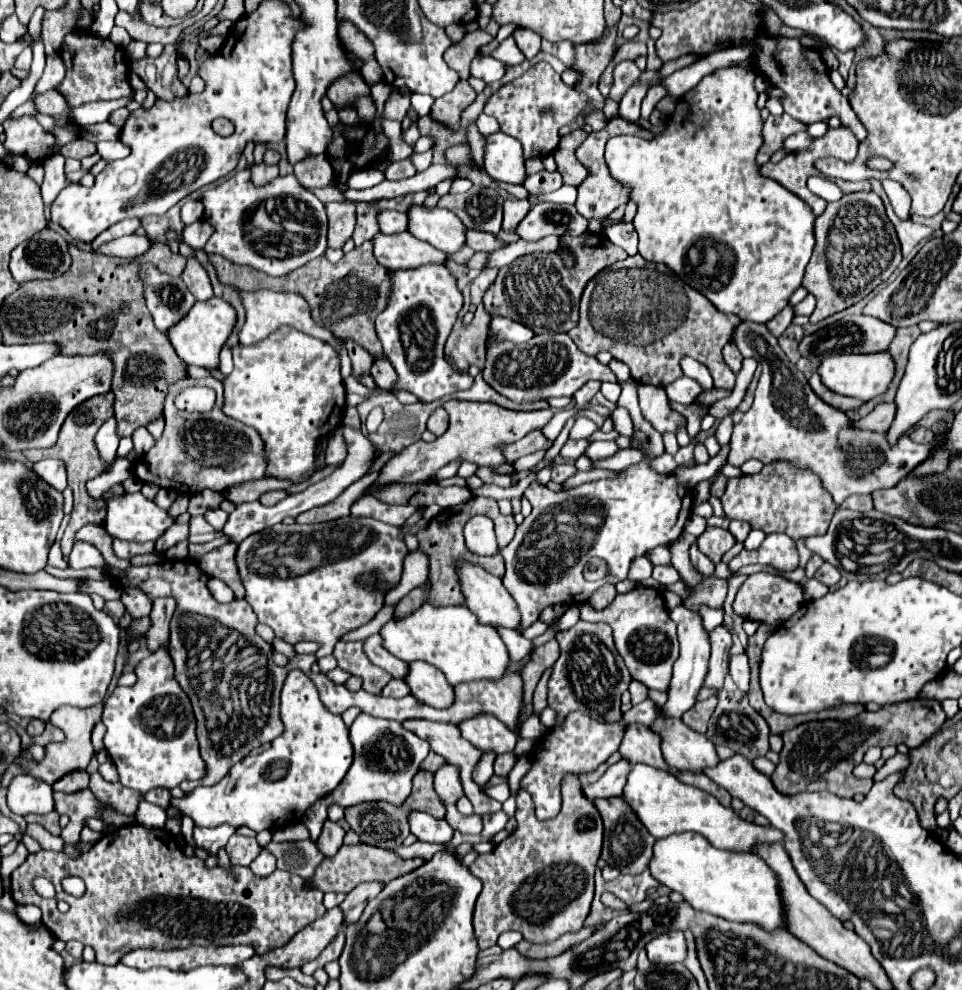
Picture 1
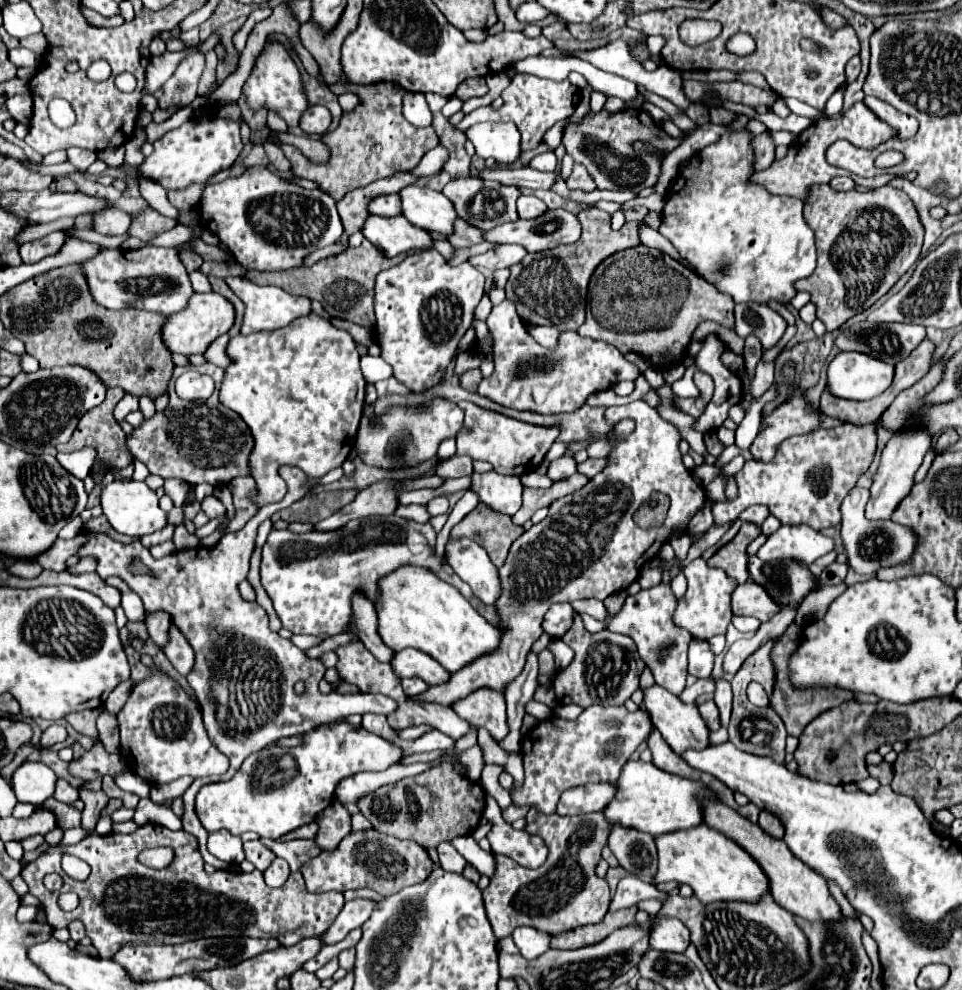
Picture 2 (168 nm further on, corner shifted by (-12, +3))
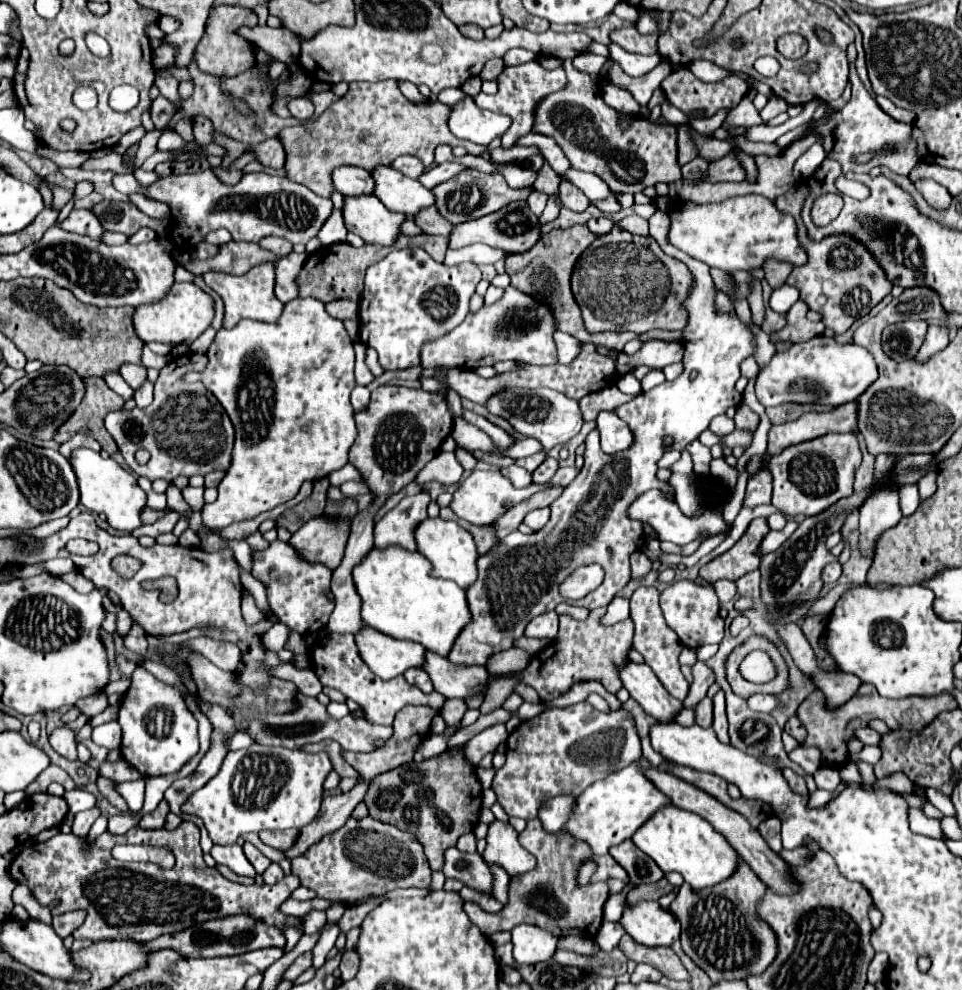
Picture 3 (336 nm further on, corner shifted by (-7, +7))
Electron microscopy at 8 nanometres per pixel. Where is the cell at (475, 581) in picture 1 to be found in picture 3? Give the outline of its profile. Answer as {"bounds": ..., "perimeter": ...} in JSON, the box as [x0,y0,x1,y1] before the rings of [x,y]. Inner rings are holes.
{"bounds":[415,517,479,589],"perimeter":[[[437,517],[437,519],[425,519],[417,527],[415,539],[417,539],[419,553],[431,561],[433,573],[437,577],[451,579],[463,589],[473,585],[473,581],[477,579],[477,557],[479,557],[479,553],[477,553],[477,547],[473,545],[473,537],[469,531],[459,527],[455,521],[443,521],[441,517]]]}

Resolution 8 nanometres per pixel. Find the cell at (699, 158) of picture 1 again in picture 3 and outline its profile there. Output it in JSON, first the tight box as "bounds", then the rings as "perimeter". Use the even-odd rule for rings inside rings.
{"bounds":[669,195,805,271],"perimeter":[[[739,195],[719,203],[693,203],[693,201],[675,201],[671,211],[671,231],[669,241],[691,255],[707,263],[709,267],[721,271],[753,271],[763,267],[765,261],[785,261],[791,265],[805,265],[805,249],[801,249],[797,237],[795,219],[787,213],[781,213],[775,203],[761,195]]]}

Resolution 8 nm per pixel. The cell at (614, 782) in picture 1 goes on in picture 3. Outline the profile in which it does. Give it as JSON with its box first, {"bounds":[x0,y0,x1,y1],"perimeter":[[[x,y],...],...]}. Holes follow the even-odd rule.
{"bounds":[539,795,577,833],"perimeter":[[[569,795],[551,797],[551,801],[545,801],[545,805],[539,809],[539,819],[547,831],[553,833],[565,827],[565,821],[569,819],[569,809],[573,809],[573,801],[577,801],[577,797]]]}

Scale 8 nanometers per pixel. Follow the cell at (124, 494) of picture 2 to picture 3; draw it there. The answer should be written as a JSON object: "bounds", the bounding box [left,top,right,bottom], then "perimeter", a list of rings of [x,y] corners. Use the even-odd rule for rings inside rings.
{"bounds":[71,449,147,533],"perimeter":[[[91,449],[73,451],[71,465],[79,481],[81,505],[85,509],[91,509],[91,513],[105,513],[107,523],[117,531],[131,533],[133,529],[143,525],[141,511],[147,505],[147,493],[137,485],[137,477],[133,473],[125,471],[111,457],[103,459],[97,451],[91,451]]]}

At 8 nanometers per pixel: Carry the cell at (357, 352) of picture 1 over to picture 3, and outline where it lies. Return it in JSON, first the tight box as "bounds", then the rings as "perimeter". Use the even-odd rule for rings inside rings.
{"bounds":[325,301,359,321],"perimeter":[[[333,301],[333,303],[327,303],[325,305],[325,309],[327,309],[327,313],[331,315],[331,317],[337,317],[337,319],[341,319],[341,321],[347,321],[347,319],[351,319],[351,321],[357,321],[357,311],[359,311],[359,307],[357,307],[357,303],[353,303],[353,301]]]}

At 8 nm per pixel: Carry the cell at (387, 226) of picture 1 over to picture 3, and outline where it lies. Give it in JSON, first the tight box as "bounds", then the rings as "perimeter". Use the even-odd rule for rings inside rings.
{"bounds":[333,167,373,197],"perimeter":[[[359,167],[335,169],[333,185],[345,197],[361,197],[361,193],[373,193],[373,179],[365,169],[359,169]]]}

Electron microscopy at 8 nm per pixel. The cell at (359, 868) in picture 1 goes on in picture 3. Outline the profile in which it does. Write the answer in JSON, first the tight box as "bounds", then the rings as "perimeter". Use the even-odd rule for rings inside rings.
{"bounds":[291,819,431,903],"perimeter":[[[349,819],[339,831],[321,839],[307,853],[291,859],[291,871],[301,879],[301,885],[315,891],[323,899],[343,899],[353,903],[367,895],[381,895],[397,887],[429,889],[431,869],[423,847],[413,833],[393,825],[365,819]]]}

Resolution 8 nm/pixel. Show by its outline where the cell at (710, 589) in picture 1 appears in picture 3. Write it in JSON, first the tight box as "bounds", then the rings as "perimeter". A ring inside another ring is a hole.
{"bounds":[661,579,725,647],"perimeter":[[[679,579],[665,587],[661,593],[661,611],[667,625],[679,635],[679,641],[685,647],[701,647],[705,643],[719,643],[723,639],[725,623],[719,615],[719,599],[711,583],[699,585],[689,579]]]}

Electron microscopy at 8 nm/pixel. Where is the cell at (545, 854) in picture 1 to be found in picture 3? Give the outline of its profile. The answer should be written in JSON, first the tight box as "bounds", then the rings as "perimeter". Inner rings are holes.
{"bounds":[465,819,609,937],"perimeter":[[[531,819],[527,827],[519,833],[519,843],[523,849],[537,857],[537,867],[521,877],[513,877],[509,883],[509,899],[507,905],[499,913],[483,911],[477,903],[467,901],[465,913],[469,919],[481,929],[485,937],[497,931],[511,931],[515,925],[529,923],[537,925],[555,937],[563,935],[581,935],[581,937],[595,937],[603,921],[603,905],[609,897],[609,887],[605,883],[589,883],[579,885],[577,873],[579,867],[593,857],[589,853],[589,845],[585,841],[573,841],[573,837],[565,837],[565,833],[545,833],[541,821]]]}

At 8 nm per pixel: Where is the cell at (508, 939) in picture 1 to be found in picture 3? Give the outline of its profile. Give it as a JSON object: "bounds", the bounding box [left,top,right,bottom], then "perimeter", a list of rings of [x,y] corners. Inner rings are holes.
{"bounds":[511,925,557,965],"perimeter":[[[517,925],[513,927],[511,935],[513,935],[513,957],[517,963],[523,965],[547,961],[557,949],[555,947],[557,937],[535,925]]]}

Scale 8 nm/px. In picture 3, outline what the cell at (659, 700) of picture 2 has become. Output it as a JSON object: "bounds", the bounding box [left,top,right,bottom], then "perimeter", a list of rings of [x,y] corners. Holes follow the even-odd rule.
{"bounds":[619,661,683,723],"perimeter":[[[629,661],[619,673],[621,673],[623,687],[643,707],[645,713],[649,713],[655,721],[661,721],[661,723],[675,721],[677,711],[683,709],[683,701],[669,697],[667,689],[655,677],[655,673],[649,669],[649,665],[645,665],[645,663],[635,665]]]}

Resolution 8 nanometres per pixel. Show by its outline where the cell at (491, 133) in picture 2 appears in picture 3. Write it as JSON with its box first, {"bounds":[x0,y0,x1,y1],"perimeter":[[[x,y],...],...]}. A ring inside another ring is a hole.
{"bounds":[449,99,511,145],"perimeter":[[[473,99],[459,101],[449,117],[449,129],[455,137],[473,141],[477,145],[489,145],[493,139],[503,137],[511,125],[511,117],[477,109]]]}

